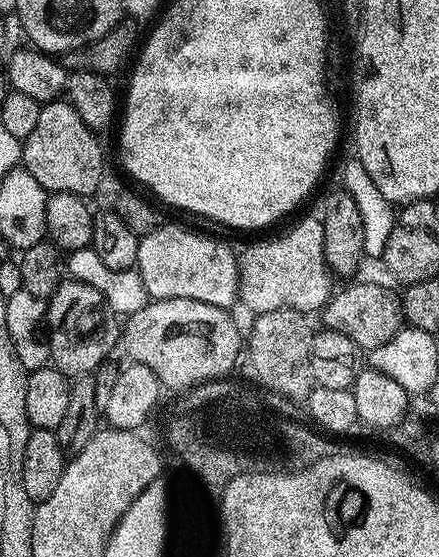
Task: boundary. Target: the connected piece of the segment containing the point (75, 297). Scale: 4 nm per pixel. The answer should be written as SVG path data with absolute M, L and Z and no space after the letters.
M71 279L65 280L47 304L46 323L50 325L50 339L47 338L46 343L50 349L51 366L69 379L93 374L109 358L108 353L119 344L121 328L117 319L119 320L117 314L95 287Z

